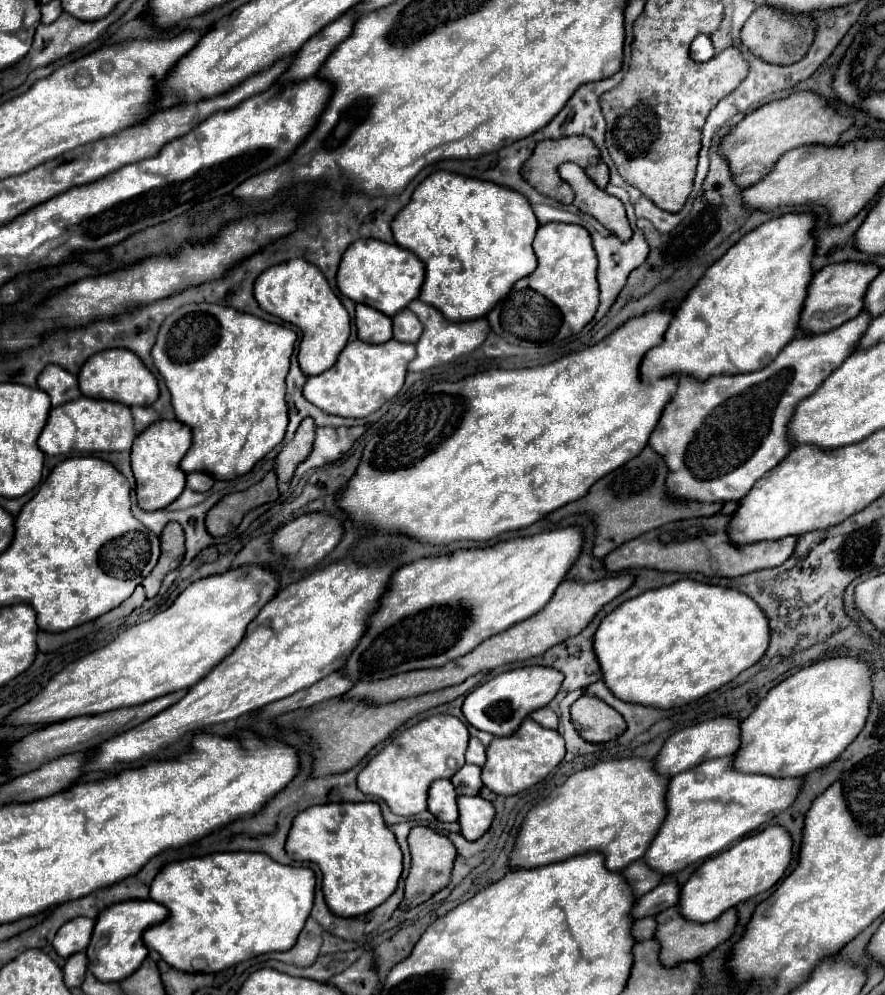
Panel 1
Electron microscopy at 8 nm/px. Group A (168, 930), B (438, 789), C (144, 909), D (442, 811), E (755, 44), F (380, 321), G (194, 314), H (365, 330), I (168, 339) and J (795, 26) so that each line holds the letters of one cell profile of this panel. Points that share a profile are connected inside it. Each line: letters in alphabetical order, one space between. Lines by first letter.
A
B D
C
E J
F H
G I

